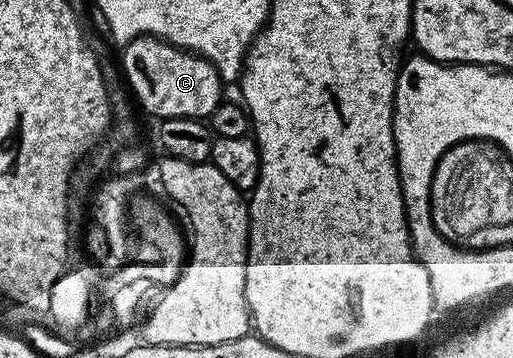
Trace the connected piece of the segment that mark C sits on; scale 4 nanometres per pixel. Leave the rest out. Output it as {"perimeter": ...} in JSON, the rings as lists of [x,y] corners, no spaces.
{"perimeter":[[[142,35],[122,48],[123,63],[121,62],[121,75],[129,88],[130,94],[148,111],[155,115],[156,120],[172,119],[173,117],[185,117],[186,119],[206,120],[218,109],[224,98],[223,87],[225,81],[217,73],[217,69],[208,59],[202,59],[192,51],[184,51],[181,47],[174,47],[164,39],[155,35]]]}

